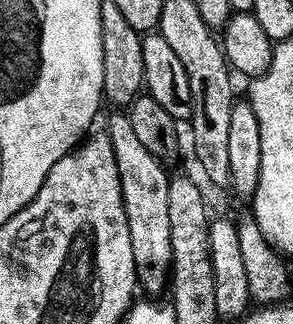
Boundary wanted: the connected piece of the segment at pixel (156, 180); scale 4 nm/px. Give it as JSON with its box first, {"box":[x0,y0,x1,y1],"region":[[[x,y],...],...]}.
{"box":[105,112,173,296],"region":[[[115,112],[105,126],[105,133],[113,144],[113,154],[117,156],[117,172],[121,176],[121,196],[125,204],[125,216],[129,220],[129,241],[133,243],[133,264],[135,276],[140,287],[148,290],[148,295],[159,296],[162,290],[166,291],[171,277],[171,257],[173,256],[173,244],[169,240],[169,184],[171,178],[163,171],[164,163],[154,158],[141,144],[141,139],[133,133],[126,113]]]}

